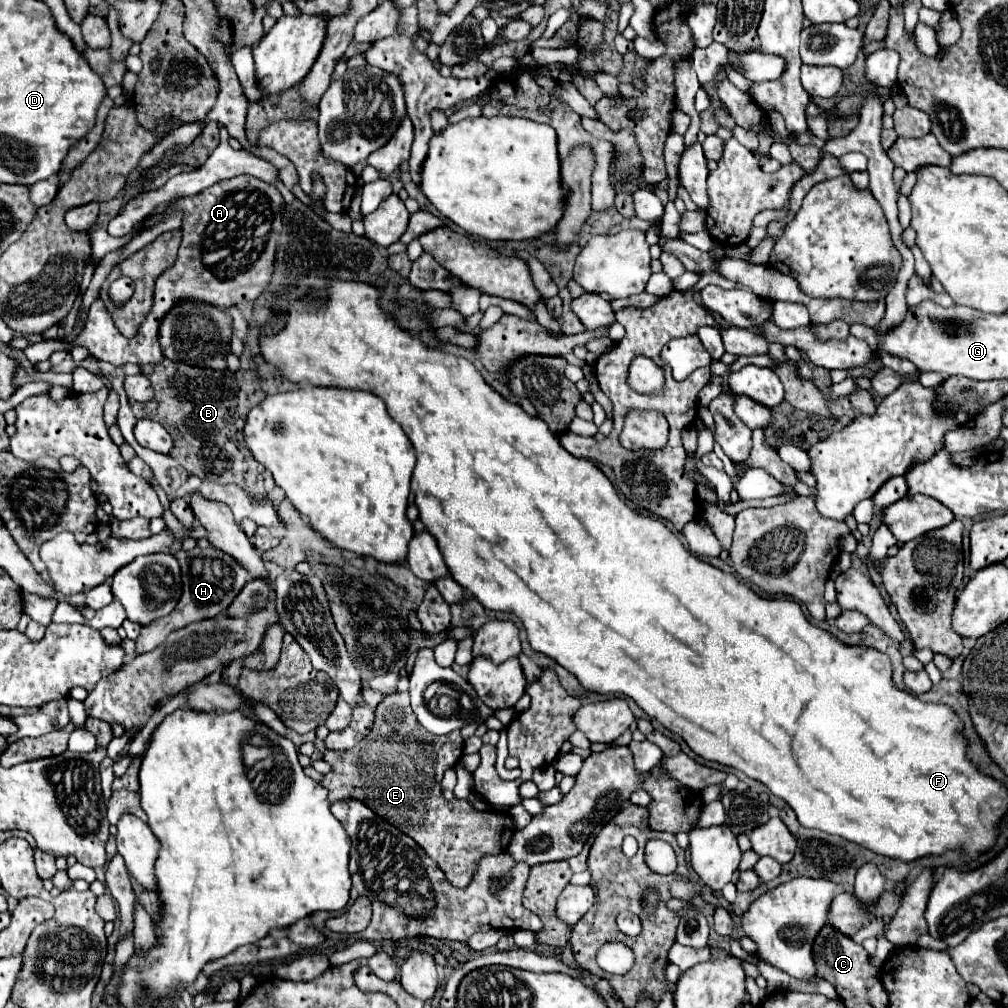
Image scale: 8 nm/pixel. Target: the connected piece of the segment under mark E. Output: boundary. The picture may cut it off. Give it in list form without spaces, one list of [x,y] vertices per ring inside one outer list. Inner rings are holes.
[[[393,693],[377,705],[373,729],[361,743],[347,751],[325,751],[323,761],[331,765],[331,771],[323,775],[319,785],[329,789],[331,803],[357,799],[369,805],[387,823],[415,839],[437,861],[453,887],[467,887],[481,857],[497,855],[503,845],[507,849],[513,821],[507,813],[477,811],[467,801],[447,801],[441,795],[443,773],[455,767],[461,755],[463,737],[459,731],[441,737],[425,731],[409,705],[409,693]]]

